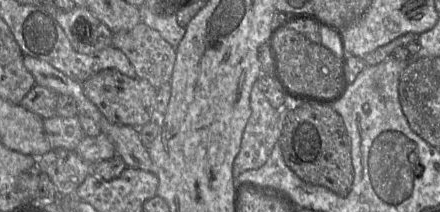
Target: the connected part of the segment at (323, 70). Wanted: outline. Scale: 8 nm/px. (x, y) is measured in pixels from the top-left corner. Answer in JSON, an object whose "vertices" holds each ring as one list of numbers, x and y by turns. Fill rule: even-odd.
{"vertices":[[285,27,273,37,278,72,285,85,305,96,331,97,341,87,341,68,338,58,326,47,308,40,303,34]]}

